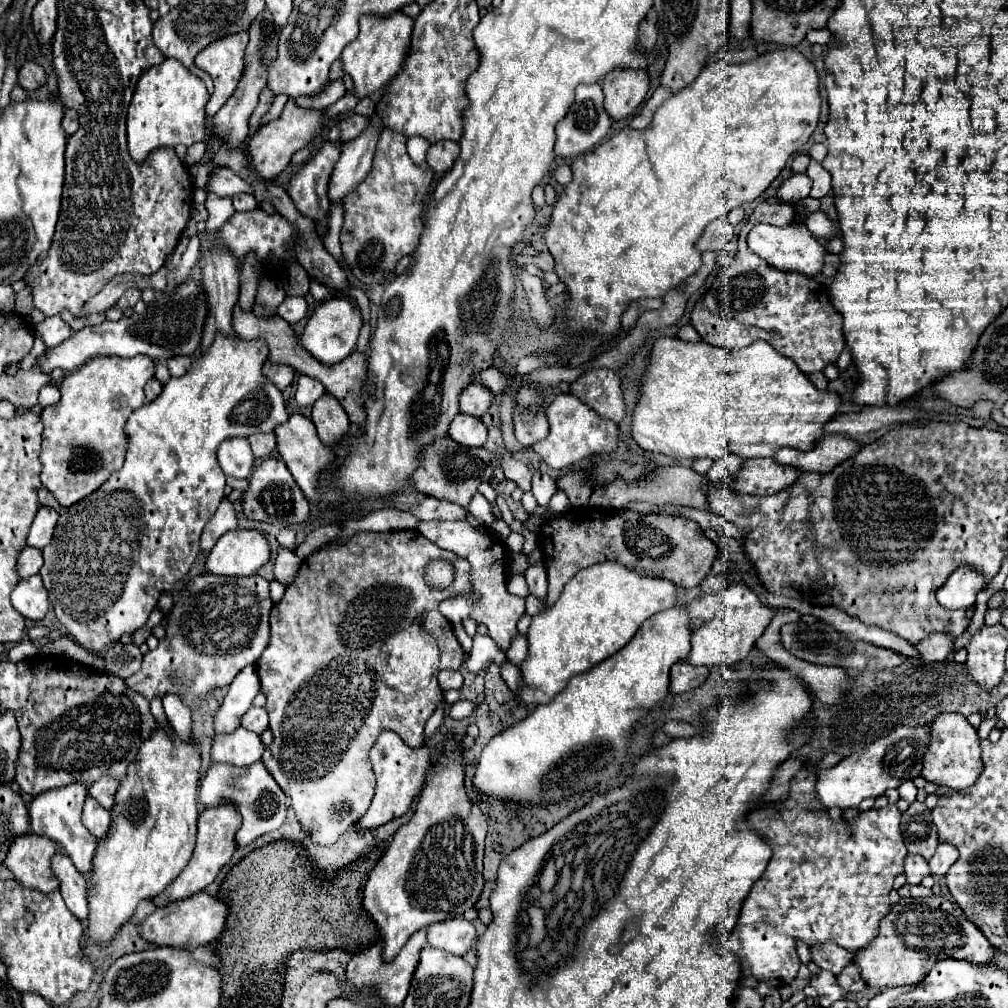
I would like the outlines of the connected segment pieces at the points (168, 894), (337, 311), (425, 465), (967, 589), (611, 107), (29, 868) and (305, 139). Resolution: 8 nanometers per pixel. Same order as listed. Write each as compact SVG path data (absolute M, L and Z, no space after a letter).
M216 806L216 810L202 810L200 818L198 818L196 846L194 846L192 858L188 860L186 868L178 874L178 878L174 878L174 882L170 882L162 894L152 898L152 902L156 906L166 906L168 902L190 898L196 892L210 886L214 882L214 878L218 876L220 868L232 858L232 854L236 850L236 842L232 842L232 838L238 828L240 828L240 814L236 814L236 810L232 810L232 806Z
M330 298L326 302L322 302L314 314L308 318L306 328L300 336L300 344L316 356L316 360L320 360L322 364L336 364L342 362L346 356L352 354L358 334L362 328L362 312L360 308L346 300L346 298Z
M442 438L442 440L436 440L432 446L428 446L428 450L424 450L420 466L412 476L412 484L418 492L426 496L448 500L448 502L460 504L462 508L468 508L472 496L478 492L478 486L494 478L496 462L498 462L498 456L488 452L486 448L466 448L454 442L452 438Z
M960 566L946 584L936 592L938 602L950 610L968 610L976 604L976 596L986 588L986 578L974 566Z
M616 68L608 72L602 80L604 88L604 106L612 120L622 120L644 102L650 80L648 72L644 70L632 70L632 68Z
M18 836L10 846L4 866L8 866L14 872L14 878L22 886L38 888L40 892L52 892L60 886L58 878L52 874L50 868L52 856L56 852L60 852L60 846L48 836Z
M288 100L282 116L278 120L262 126L254 136L248 138L248 142L246 142L248 166L254 170L254 174L258 174L258 178L272 180L274 176L278 176L290 164L290 158L296 150L304 148L306 144L310 144L314 140L316 132L322 128L322 120L324 120L322 112L298 108L294 104L294 100Z

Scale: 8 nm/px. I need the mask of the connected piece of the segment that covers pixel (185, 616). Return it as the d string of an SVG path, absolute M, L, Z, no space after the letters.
M202 574L186 584L182 596L166 616L166 636L158 648L143 656L142 668L126 682L144 698L166 694L166 678L172 678L172 690L178 690L184 704L200 704L208 690L228 686L234 676L260 658L268 644L268 614L272 600L268 582L258 576L232 578Z

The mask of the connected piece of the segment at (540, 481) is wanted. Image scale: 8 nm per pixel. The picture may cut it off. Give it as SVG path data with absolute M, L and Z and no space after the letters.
M536 470L534 478L532 478L532 494L538 500L540 506L546 506L550 502L550 498L556 494L558 486L556 486L556 478L552 478L546 472Z

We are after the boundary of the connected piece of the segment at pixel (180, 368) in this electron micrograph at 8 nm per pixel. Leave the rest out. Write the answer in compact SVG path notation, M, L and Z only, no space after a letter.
M172 356L172 358L166 360L166 366L168 366L172 376L184 376L188 366L190 366L190 362L192 362L190 356Z

